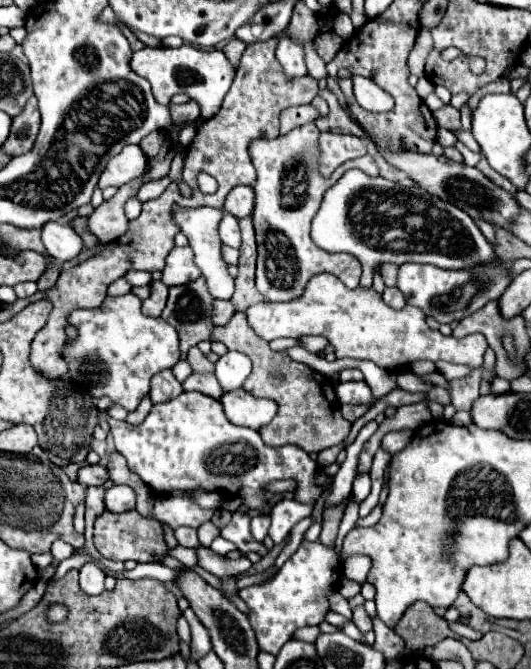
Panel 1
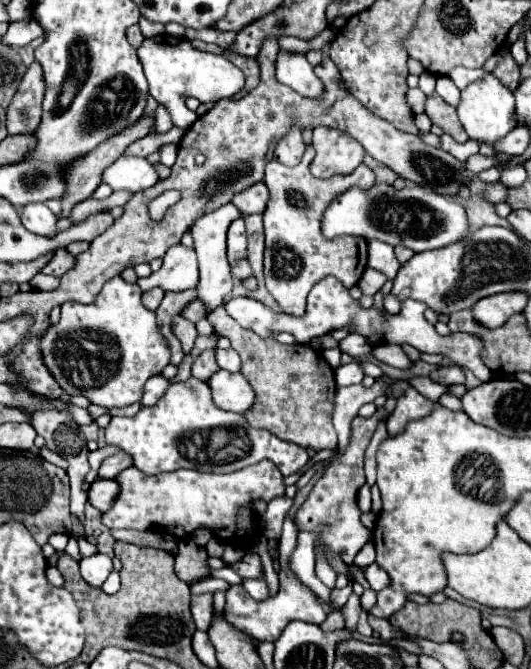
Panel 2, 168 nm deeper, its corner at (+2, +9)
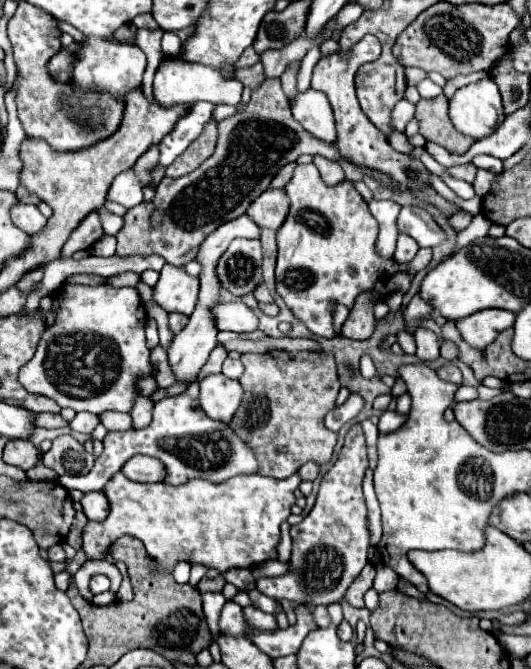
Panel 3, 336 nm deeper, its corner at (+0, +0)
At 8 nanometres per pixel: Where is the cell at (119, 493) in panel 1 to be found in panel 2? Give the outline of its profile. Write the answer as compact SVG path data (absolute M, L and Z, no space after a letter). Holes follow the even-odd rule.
M95 479L89 487L89 503L99 509L101 513L109 511L115 497L119 495L119 483L115 479Z

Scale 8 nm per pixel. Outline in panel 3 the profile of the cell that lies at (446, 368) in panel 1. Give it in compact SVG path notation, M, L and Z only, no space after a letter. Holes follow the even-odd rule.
M419 328L419 330L413 334L413 338L415 338L415 342L417 342L417 352L415 352L415 356L417 356L421 362L431 362L431 360L437 360L437 358L439 358L439 342L437 342L435 332L425 330L425 328Z

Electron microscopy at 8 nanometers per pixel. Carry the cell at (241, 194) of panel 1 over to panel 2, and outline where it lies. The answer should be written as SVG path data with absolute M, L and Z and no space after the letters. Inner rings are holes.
M255 183L251 187L247 187L245 191L237 193L231 201L243 215L251 215L251 213L263 213L265 205L267 205L267 187L263 183Z

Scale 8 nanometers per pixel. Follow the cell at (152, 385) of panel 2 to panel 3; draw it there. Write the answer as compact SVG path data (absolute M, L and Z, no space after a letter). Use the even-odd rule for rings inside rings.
M139 396L139 398L135 400L133 410L131 410L131 418L133 418L133 428L135 428L135 430L149 426L149 422L151 422L151 410L153 410L151 398Z

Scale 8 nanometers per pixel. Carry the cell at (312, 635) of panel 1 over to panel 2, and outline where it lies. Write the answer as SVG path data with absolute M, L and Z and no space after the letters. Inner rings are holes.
M333 611L327 615L327 619L319 625L323 631L335 631L335 629L343 629L345 627L345 621L343 621L343 615Z

